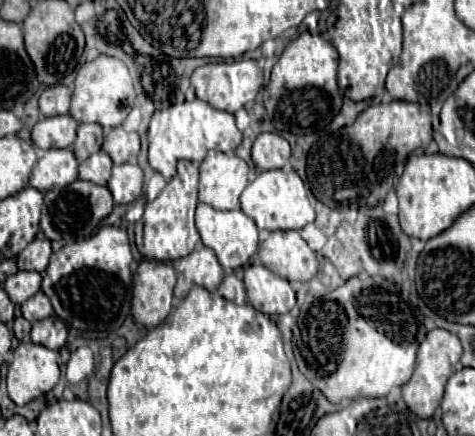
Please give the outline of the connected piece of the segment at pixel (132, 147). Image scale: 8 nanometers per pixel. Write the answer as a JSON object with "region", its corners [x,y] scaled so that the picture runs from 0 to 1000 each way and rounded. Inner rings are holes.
{"region":[[[240,291],[219,314],[215,342],[236,360],[240,378],[257,378],[274,360],[295,351],[295,310],[286,300],[265,300],[257,291]]]}

